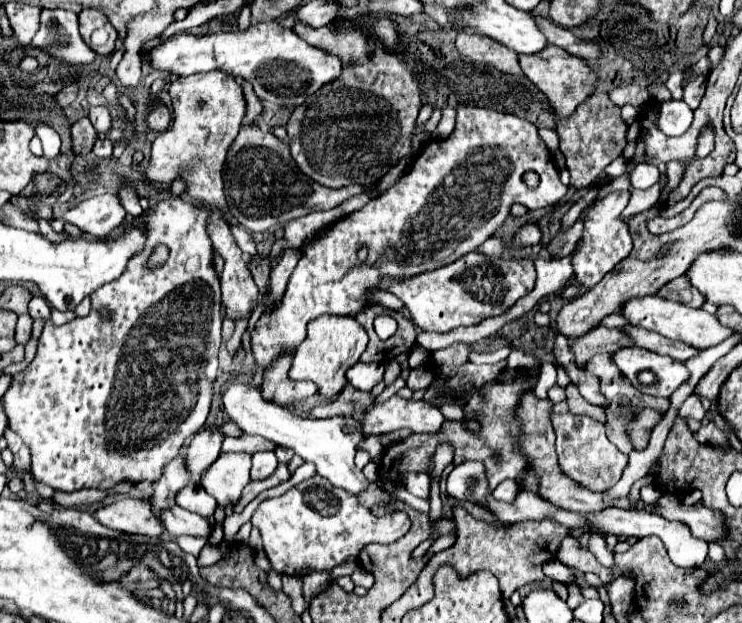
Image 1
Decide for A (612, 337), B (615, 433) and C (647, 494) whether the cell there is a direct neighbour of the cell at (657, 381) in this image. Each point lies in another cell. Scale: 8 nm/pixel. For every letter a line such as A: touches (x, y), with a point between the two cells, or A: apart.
A: touches (620, 347)
B: touches (631, 382)
C: apart

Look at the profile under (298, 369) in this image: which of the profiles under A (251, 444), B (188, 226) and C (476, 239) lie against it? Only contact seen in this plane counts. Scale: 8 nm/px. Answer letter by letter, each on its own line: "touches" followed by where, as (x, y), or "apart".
A: apart
B: apart
C: touches (318, 317)

